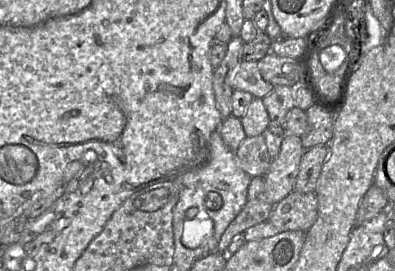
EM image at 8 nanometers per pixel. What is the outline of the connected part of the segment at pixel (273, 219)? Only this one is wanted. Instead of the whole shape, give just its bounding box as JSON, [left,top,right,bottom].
[269,192,318,233]

